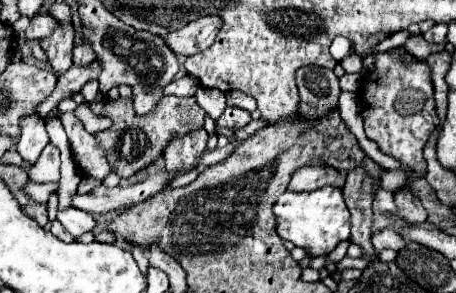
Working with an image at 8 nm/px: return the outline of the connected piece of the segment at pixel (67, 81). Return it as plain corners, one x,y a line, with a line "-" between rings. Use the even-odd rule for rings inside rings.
92,62
90,66
70,66
70,70
66,70
66,74
60,74
60,76
58,76
56,88
54,88
54,92
50,94
50,98
46,98
46,100
36,108
38,118
44,120
52,110
58,108
58,104
60,104
64,98
70,98
72,94
78,94
78,92
82,90
82,86
84,86
90,78
98,78
98,74
100,74
98,62

